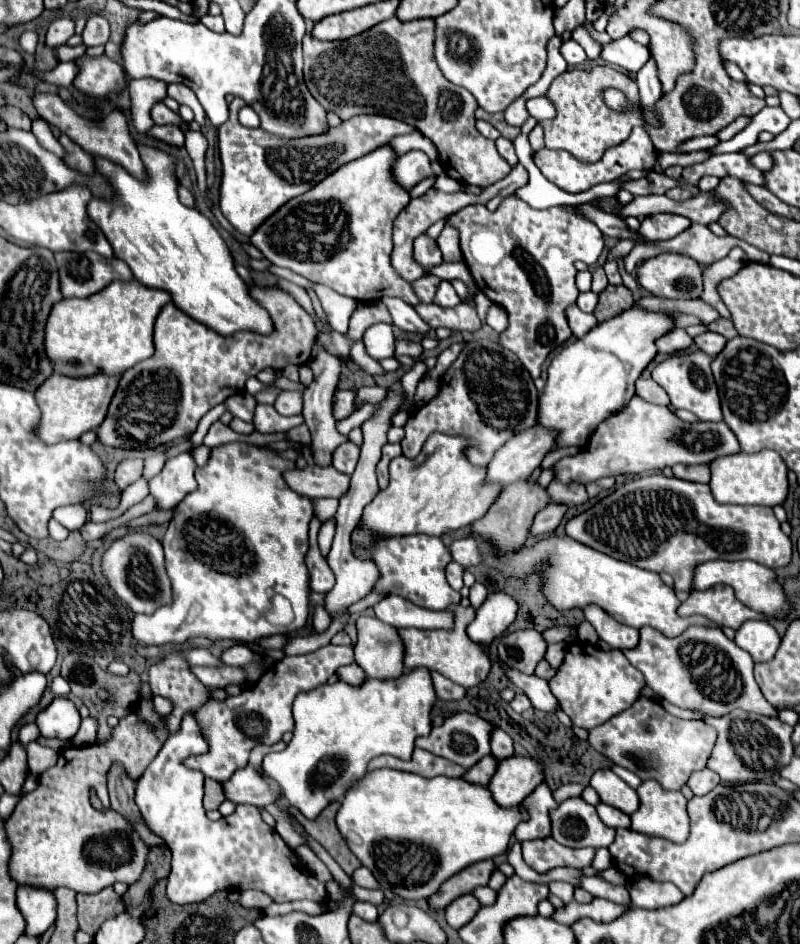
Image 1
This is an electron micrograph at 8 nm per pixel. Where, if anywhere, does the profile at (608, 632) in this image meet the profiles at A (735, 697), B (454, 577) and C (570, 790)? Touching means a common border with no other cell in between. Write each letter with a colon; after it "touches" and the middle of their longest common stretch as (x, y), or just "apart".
A: touches (636, 644)
B: apart
C: apart

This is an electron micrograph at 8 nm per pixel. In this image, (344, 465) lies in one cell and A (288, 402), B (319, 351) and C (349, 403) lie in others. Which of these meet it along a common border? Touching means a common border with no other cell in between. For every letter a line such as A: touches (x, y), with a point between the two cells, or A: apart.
A: apart
B: touches (335, 449)
C: apart

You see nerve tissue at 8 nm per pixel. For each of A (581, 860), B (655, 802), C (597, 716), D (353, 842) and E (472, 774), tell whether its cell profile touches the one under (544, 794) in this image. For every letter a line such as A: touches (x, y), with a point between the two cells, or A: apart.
A: touches (535, 837)
B: apart
C: apart
D: touches (522, 820)
E: apart

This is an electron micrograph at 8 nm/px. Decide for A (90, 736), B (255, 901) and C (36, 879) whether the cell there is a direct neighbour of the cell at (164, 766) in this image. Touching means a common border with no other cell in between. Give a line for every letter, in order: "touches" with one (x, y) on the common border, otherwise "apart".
A: apart
B: touches (260, 891)
C: touches (154, 758)

